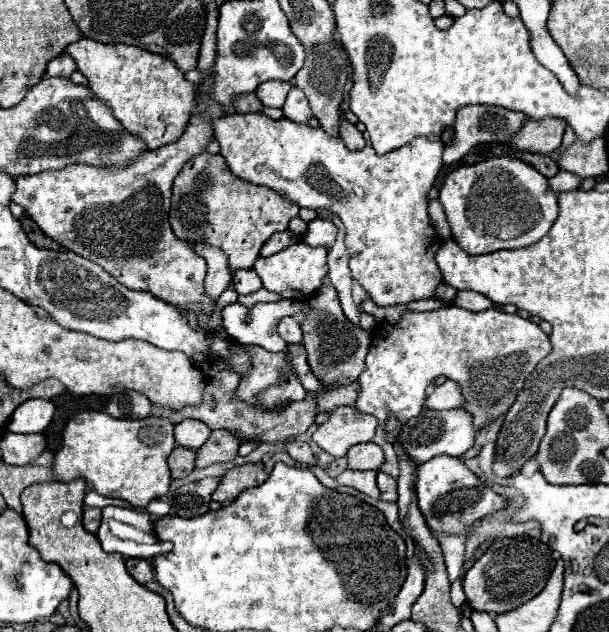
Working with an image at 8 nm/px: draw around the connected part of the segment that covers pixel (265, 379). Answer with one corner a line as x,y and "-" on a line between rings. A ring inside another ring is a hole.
250,346
250,348
252,348
252,370
250,370
248,378
244,382
240,382
238,398
242,398
244,402
262,406
258,400
254,400
254,394
276,384
278,372
280,370
292,372
292,366
290,366
286,350
278,352
278,354
270,354
268,350
264,350
260,346

